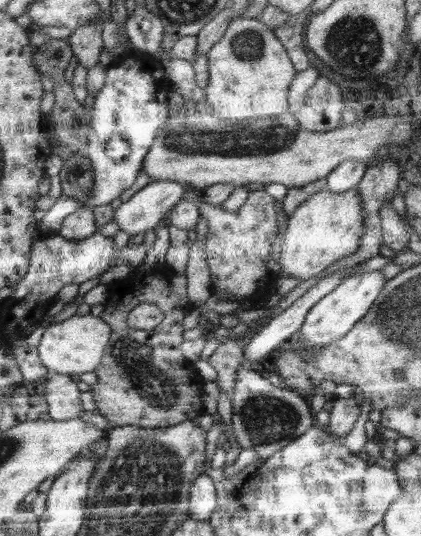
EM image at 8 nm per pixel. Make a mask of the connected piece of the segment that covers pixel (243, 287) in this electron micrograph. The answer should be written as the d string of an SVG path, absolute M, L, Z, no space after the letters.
M185 188L183 199L195 203L208 221L205 260L214 291L232 293L237 300L273 300L270 295L272 275L268 271L272 242L280 232L276 220L276 199L264 190L250 191L244 205L236 212L210 205L194 188Z

